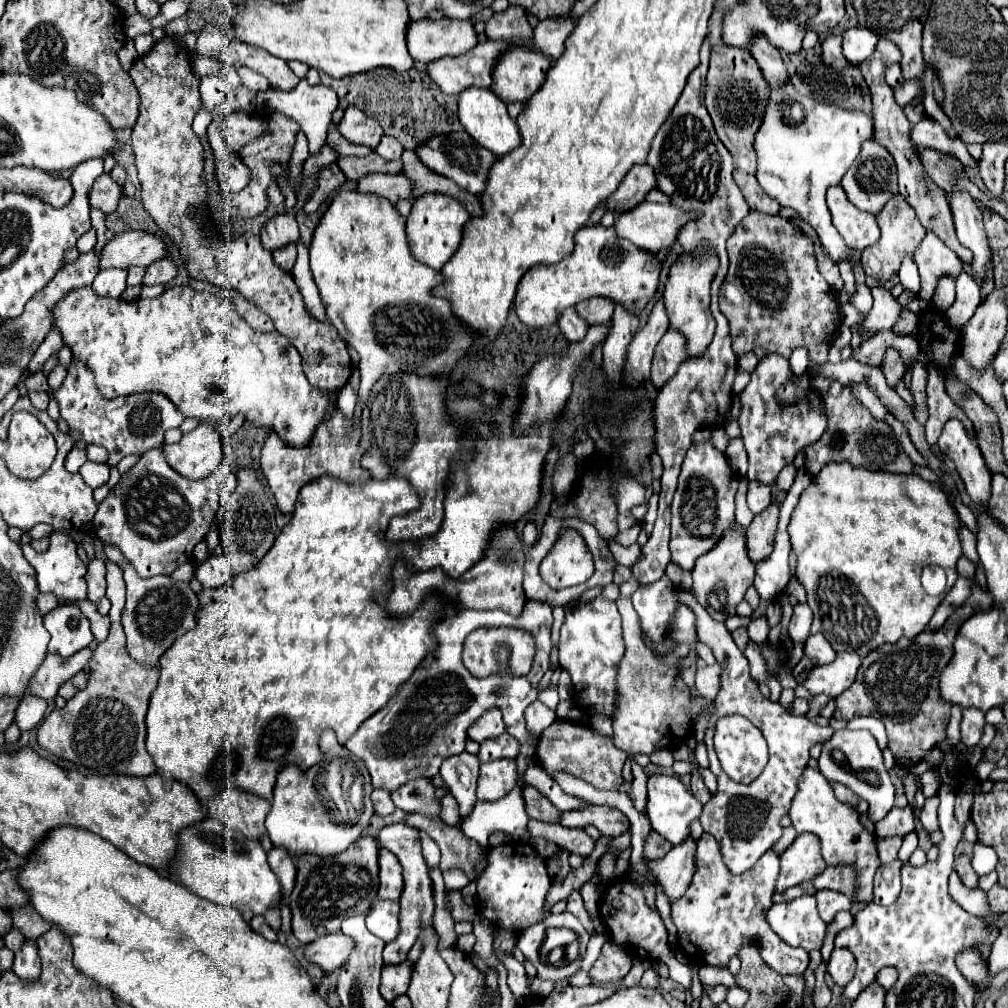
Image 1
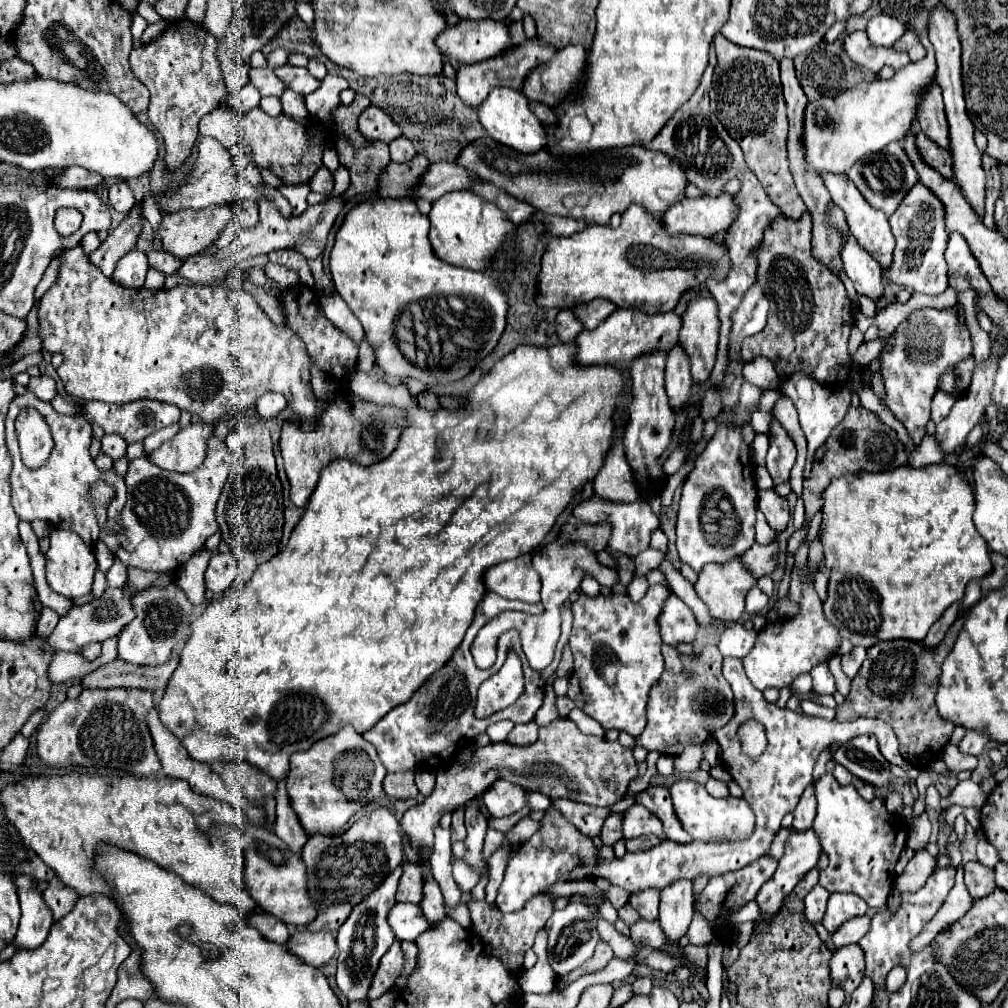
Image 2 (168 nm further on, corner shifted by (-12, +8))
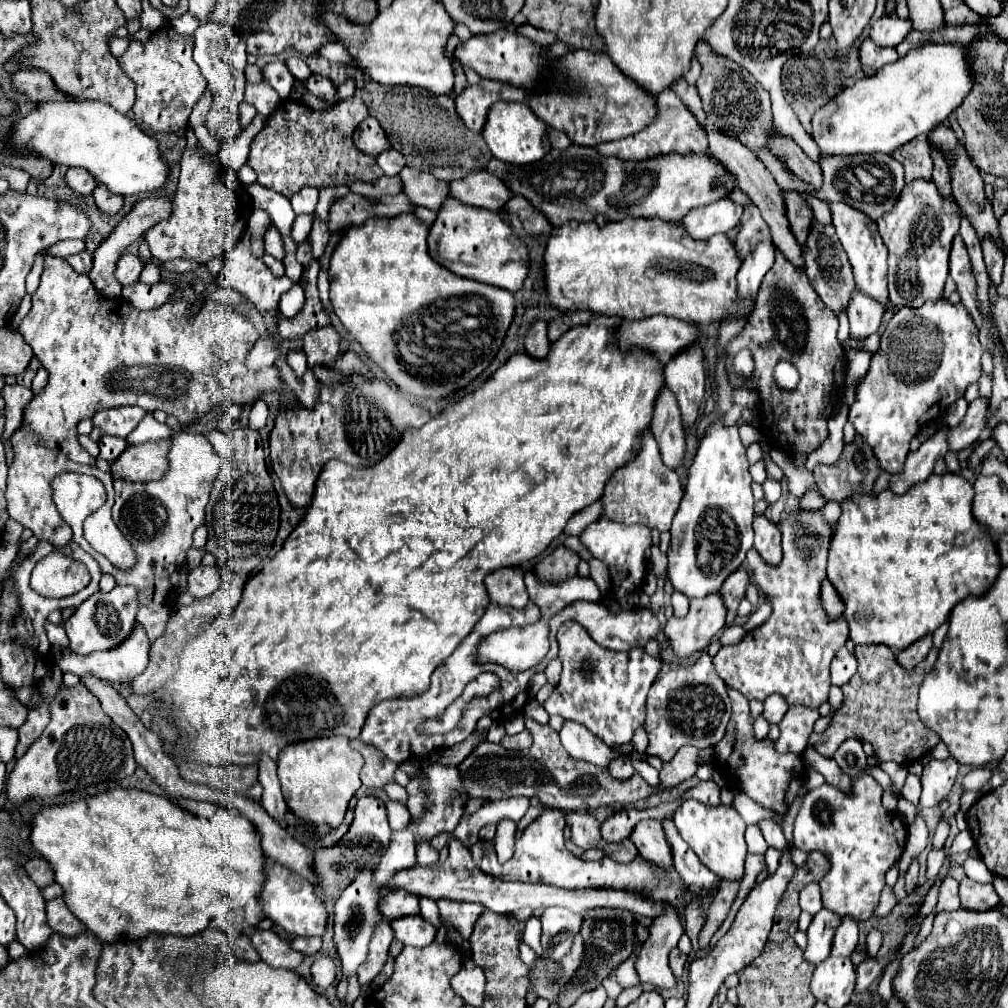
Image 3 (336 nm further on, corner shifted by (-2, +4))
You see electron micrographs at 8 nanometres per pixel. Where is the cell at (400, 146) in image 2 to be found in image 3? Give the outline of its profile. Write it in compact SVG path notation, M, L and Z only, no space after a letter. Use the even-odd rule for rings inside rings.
M388 149L388 151L380 153L380 155L376 157L376 161L378 161L380 169L384 171L384 175L390 175L390 177L398 175L400 169L406 165L402 153L398 153L398 151L394 151L394 149Z

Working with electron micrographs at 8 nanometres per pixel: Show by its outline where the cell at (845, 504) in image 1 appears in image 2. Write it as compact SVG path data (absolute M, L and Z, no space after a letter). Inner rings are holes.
M938 463L938 465L928 465L928 467L912 467L904 465L888 471L888 473L848 473L844 477L832 479L832 483L824 489L822 495L822 523L820 523L820 543L824 549L824 567L830 571L830 581L828 581L828 597L824 601L824 615L826 619L838 629L840 637L852 641L852 645L862 645L862 647L872 647L880 641L888 639L912 639L912 641L922 641L932 627L934 621L940 619L940 615L956 601L964 597L966 583L970 579L982 579L984 575L990 573L992 563L988 557L988 545L976 533L976 527L972 525L972 513L974 513L974 493L964 479L962 473L958 473L952 465L948 463Z

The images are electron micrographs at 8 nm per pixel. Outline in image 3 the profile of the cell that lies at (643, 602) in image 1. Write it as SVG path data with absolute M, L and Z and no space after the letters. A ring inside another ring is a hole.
M568 621L558 629L558 645L558 657L564 671L552 695L542 703L548 715L560 715L564 719L582 723L594 735L604 739L608 747L630 743L634 731L644 725L646 695L660 673L662 659L650 657L640 647L626 653L604 649L590 641L586 629L574 621Z

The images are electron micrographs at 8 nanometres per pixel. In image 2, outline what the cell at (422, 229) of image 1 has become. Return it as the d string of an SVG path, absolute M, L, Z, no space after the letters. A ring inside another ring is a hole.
M472 191L464 193L446 193L438 201L432 203L432 209L428 213L430 219L430 243L442 261L472 269L472 271L484 271L488 265L488 257L502 249L506 243L508 231L512 231L512 221L506 217L504 211L500 211L494 203L488 203L486 199L474 195Z

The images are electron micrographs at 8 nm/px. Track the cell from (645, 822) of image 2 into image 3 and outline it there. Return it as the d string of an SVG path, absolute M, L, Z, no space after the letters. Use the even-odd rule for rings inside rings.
M640 821L632 835L632 843L638 847L638 853L654 863L654 865L672 865L672 853L670 853L670 843L666 841L664 829L660 821Z

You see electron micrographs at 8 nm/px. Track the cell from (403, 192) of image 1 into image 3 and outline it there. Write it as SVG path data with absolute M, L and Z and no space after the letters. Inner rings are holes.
M476 171L464 179L450 183L450 195L462 203L484 207L490 211L500 211L512 197L510 189L498 177L488 171Z

